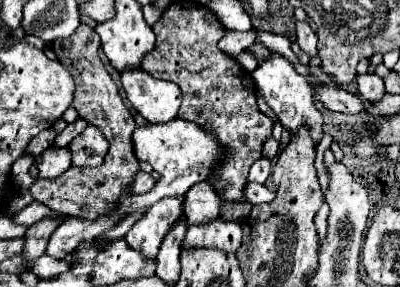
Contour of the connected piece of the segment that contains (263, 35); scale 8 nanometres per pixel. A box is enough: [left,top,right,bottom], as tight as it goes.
[254,30,308,76]

